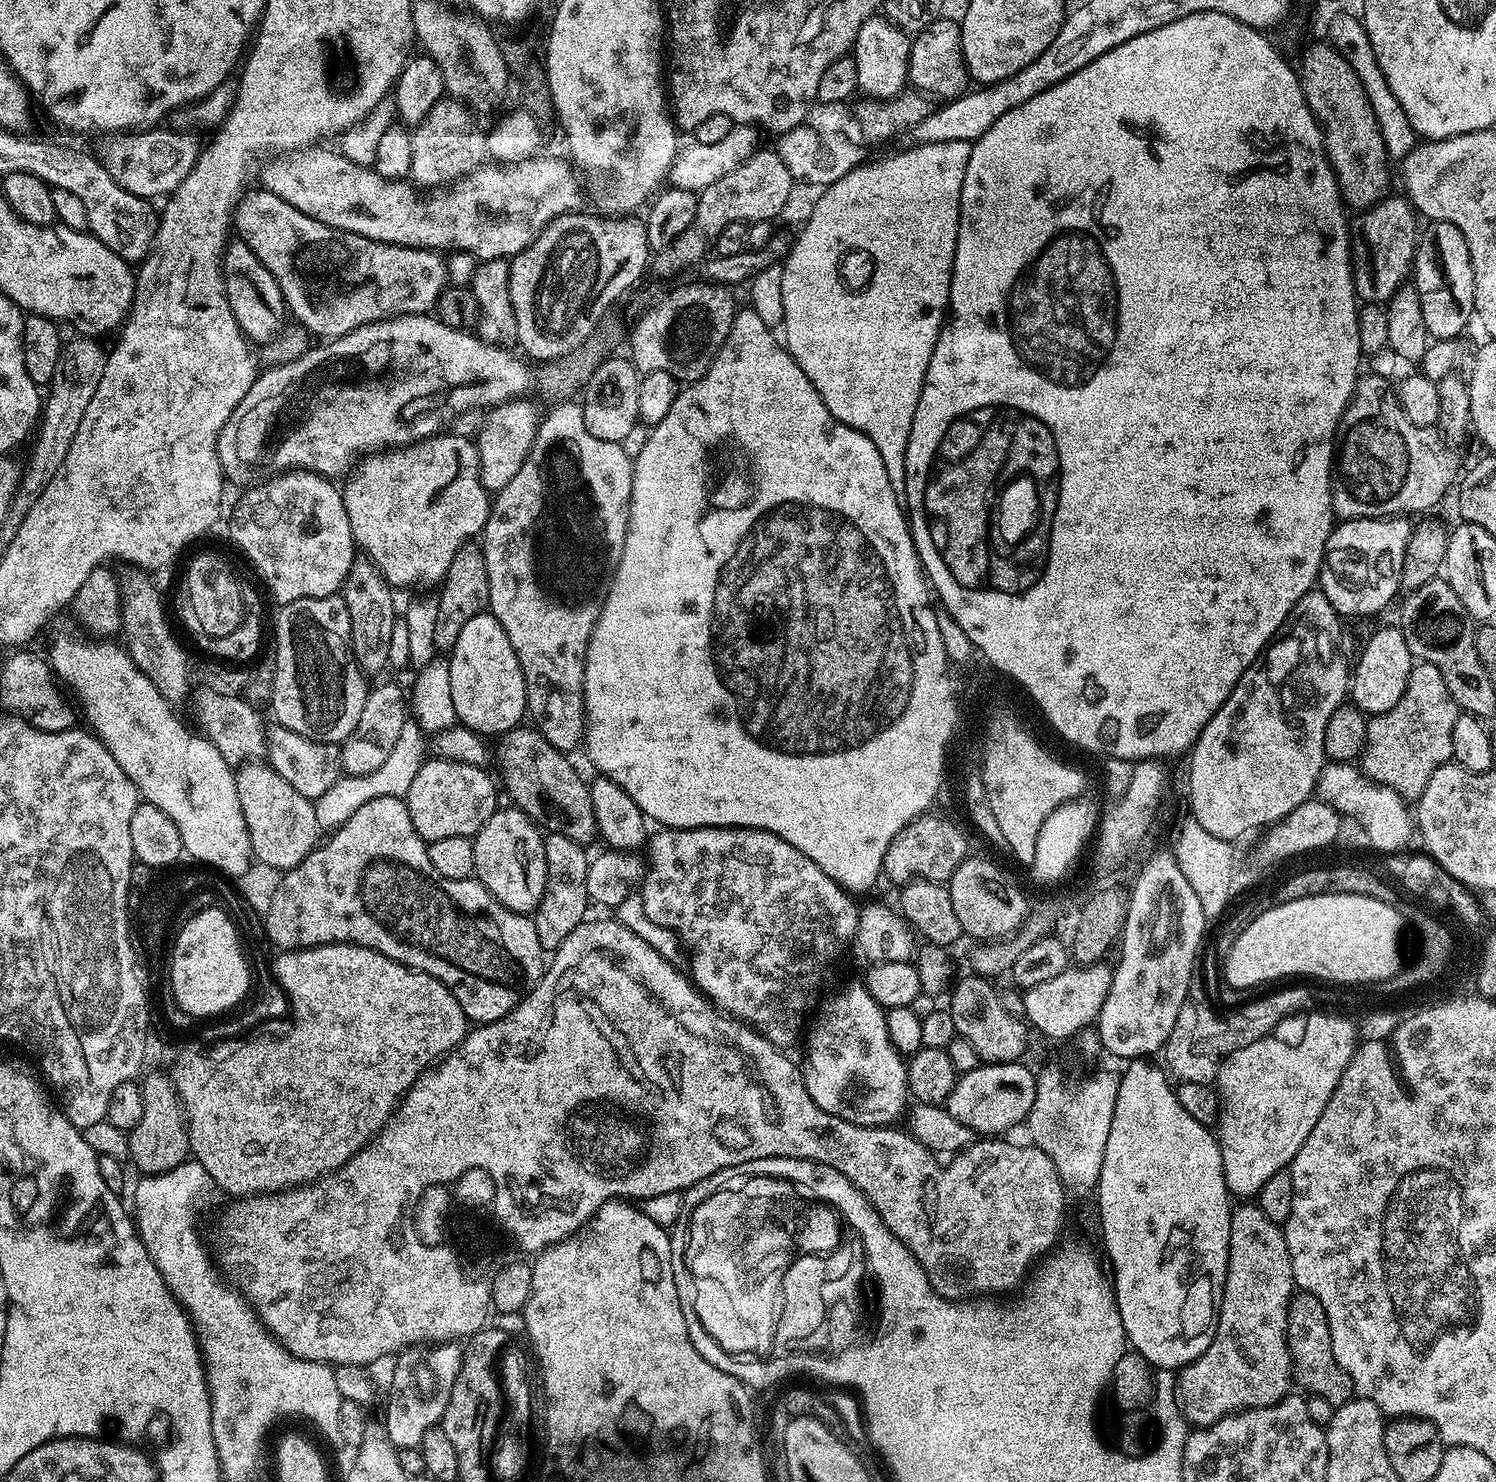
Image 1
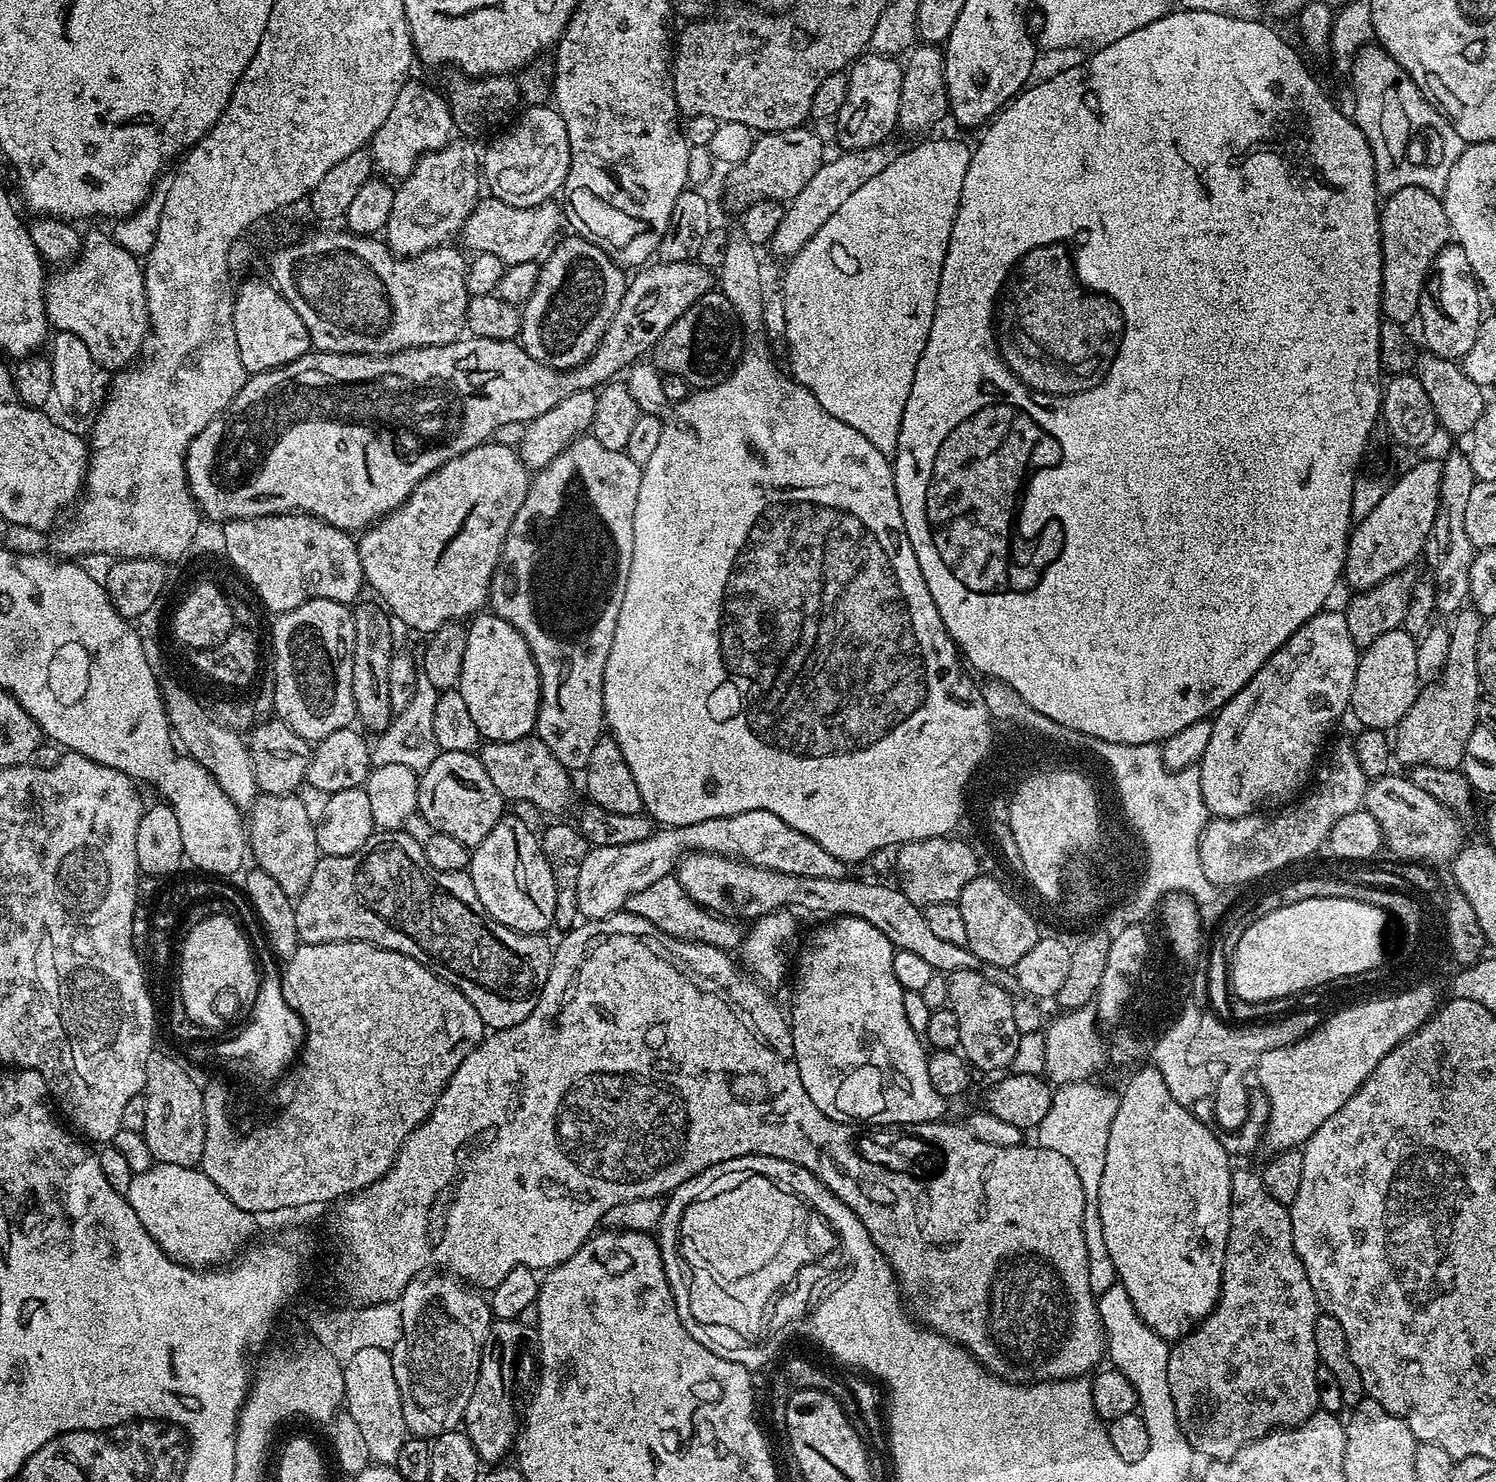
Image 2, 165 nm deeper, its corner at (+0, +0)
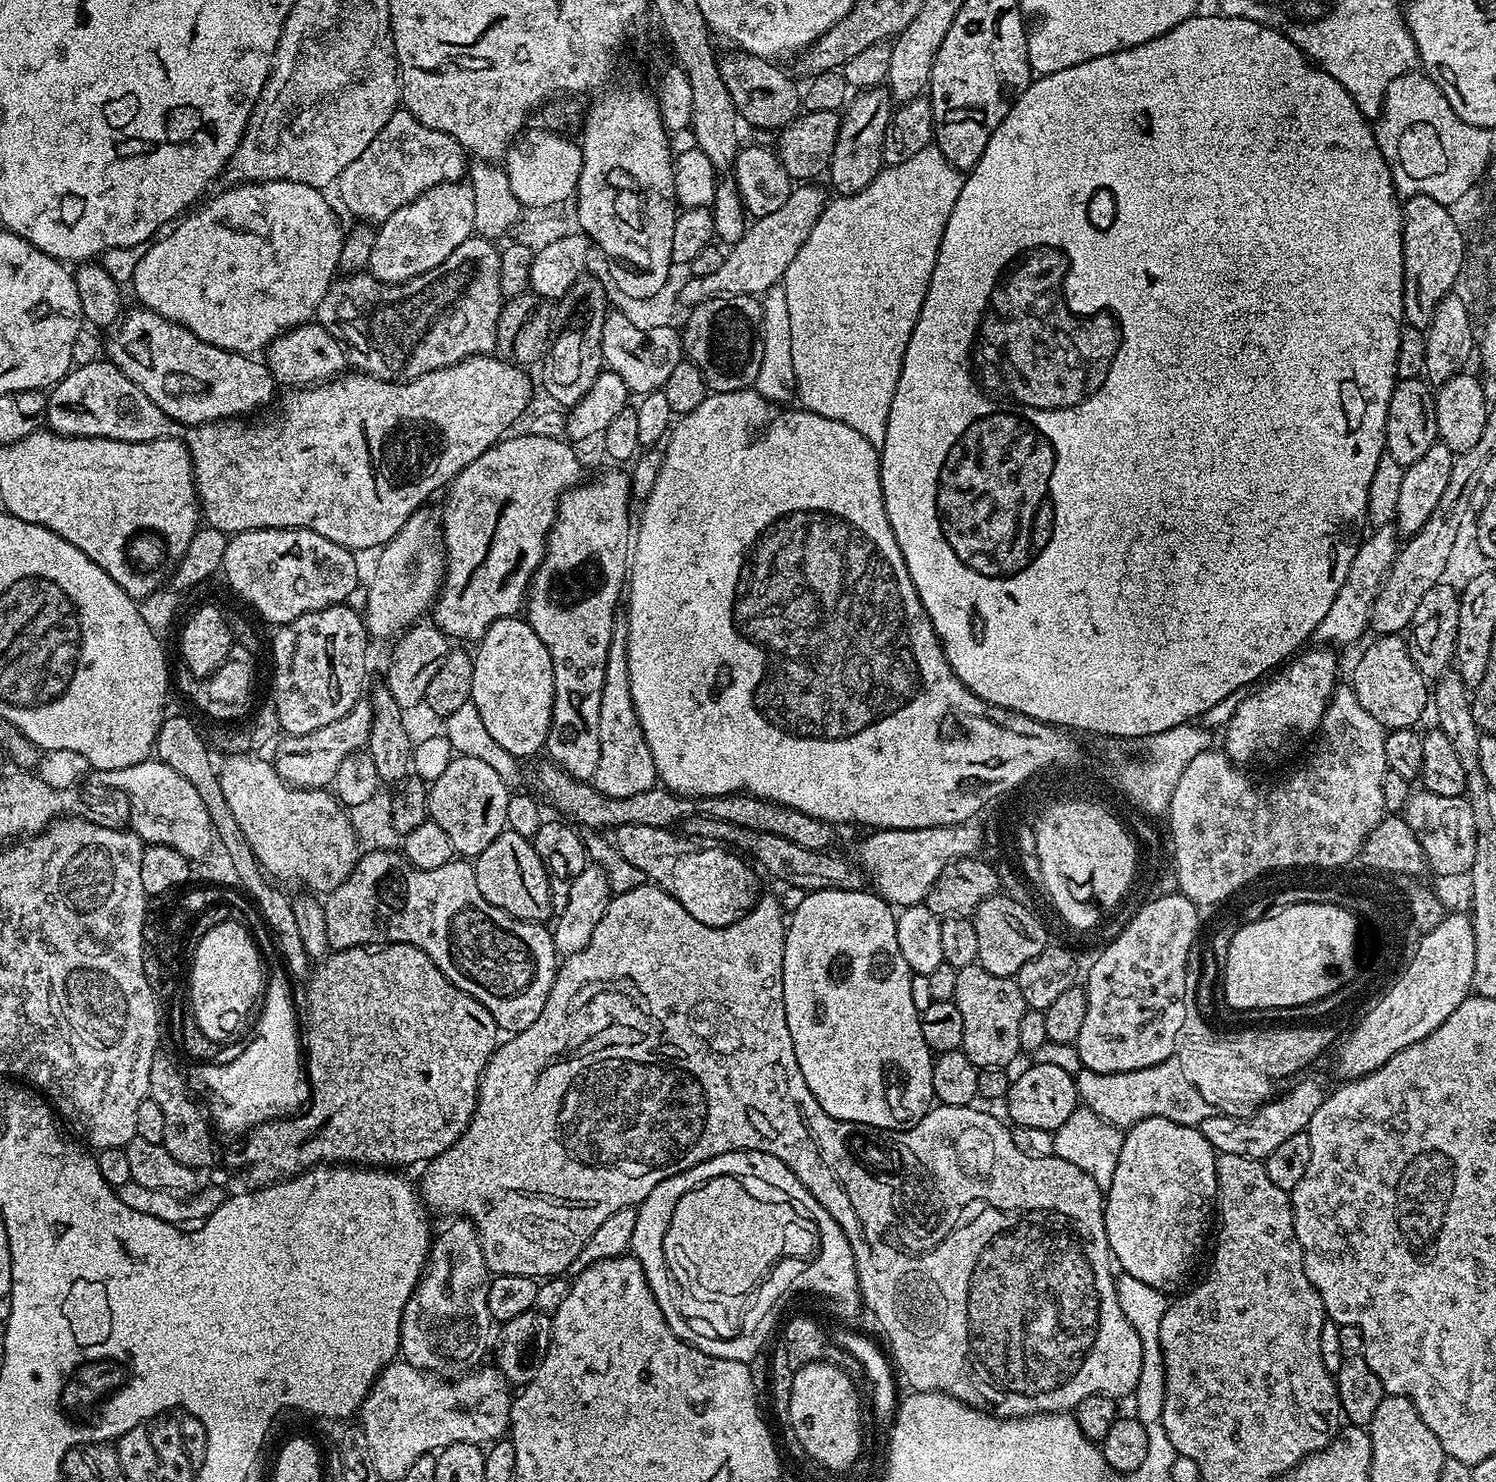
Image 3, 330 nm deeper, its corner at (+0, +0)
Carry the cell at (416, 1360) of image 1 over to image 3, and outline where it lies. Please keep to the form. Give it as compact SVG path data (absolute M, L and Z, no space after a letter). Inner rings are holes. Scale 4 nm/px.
M456 1218L449 1224L452 1225L441 1236L439 1233L433 1239L428 1263L424 1265L424 1275L404 1307L400 1323L400 1352L410 1366L419 1368L425 1374L459 1378L477 1367L476 1359L484 1352L484 1339L488 1336L488 1327L493 1327L494 1321L488 1305L490 1273L476 1225L467 1218Z

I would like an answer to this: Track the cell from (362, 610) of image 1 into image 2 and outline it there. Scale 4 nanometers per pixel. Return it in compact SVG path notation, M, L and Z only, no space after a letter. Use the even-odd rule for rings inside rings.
M379 603L359 604L355 605L352 614L354 618L352 689L354 690L356 720L365 733L379 734L388 729L394 715L390 706L389 685L390 658L394 655L394 647L392 648L392 624L394 625L394 620Z

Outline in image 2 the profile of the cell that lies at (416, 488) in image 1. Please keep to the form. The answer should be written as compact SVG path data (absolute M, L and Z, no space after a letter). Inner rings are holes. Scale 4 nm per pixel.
M485 442L479 444L476 448L466 450L466 454L458 454L458 458L454 458L450 462L446 462L438 470L434 470L416 489L408 495L406 500L399 504L393 512L383 516L381 520L375 524L363 529L359 533L356 549L360 555L362 562L362 570L364 571L364 579L367 587L373 588L380 597L379 603L397 621L400 620L408 628L413 628L416 632L424 632L423 634L431 634L440 629L444 624L451 624L453 621L460 622L465 618L471 618L481 611L480 608L489 603L490 593L492 590L492 579L496 573L496 567L500 564L500 555L504 549L506 542L506 534L510 530L510 526L514 522L514 516L518 514L518 510L522 507L522 502L526 502L526 494L530 483L530 470L520 461L517 449L512 448L508 444L492 444L493 442Z

